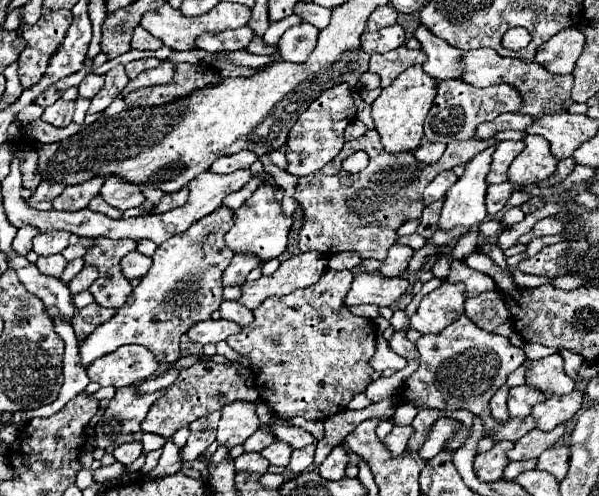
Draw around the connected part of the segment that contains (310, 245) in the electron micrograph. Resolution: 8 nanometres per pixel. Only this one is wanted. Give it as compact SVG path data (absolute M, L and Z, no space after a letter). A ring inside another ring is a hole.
M369 129L363 137L355 139L355 141L347 141L345 147L341 149L341 153L331 161L327 163L321 171L313 173L313 175L307 175L307 177L301 177L295 185L295 191L293 191L293 199L299 203L299 207L303 209L303 227L299 229L299 249L305 253L305 251L319 251L319 253L325 253L325 255L335 255L335 253L343 253L343 251L353 251L361 257L373 257L373 259L379 259L383 261L385 255L387 255L387 249L391 245L397 243L397 229L405 223L405 221L411 221L411 219L419 219L421 217L421 211L423 211L423 199L421 199L421 193L423 189L441 173L441 171L449 171L453 169L455 165L465 165L469 163L477 153L481 153L483 149L487 149L489 145L495 145L503 139L511 139L511 141L517 141L521 139L525 133L523 131L501 131L497 133L495 137L489 137L489 139L467 139L467 141L451 141L443 153L443 157L437 161L437 163L431 163L431 165L425 165L421 161L415 159L413 153L385 153L383 145L379 143L379 133L375 129ZM355 151L367 151L369 153L369 165L367 169L363 169L361 173L347 173L343 167L341 167L341 161L345 157L349 157L351 153Z

